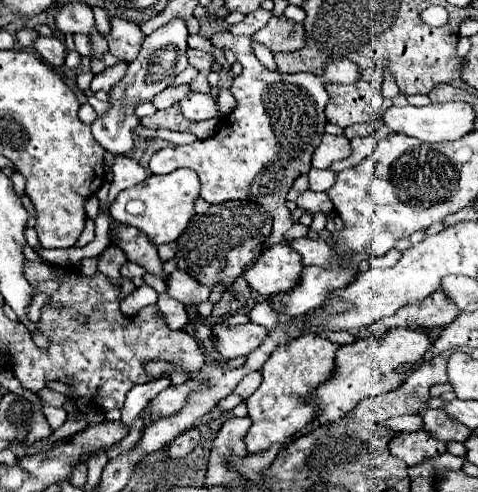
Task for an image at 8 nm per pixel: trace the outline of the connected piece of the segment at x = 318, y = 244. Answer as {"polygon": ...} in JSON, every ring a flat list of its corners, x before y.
{"polygon":[[321,237,319,239,295,239,291,241,291,247,301,253,303,265,319,265,319,267,329,267,329,261,333,255,337,255,335,247,329,247]]}

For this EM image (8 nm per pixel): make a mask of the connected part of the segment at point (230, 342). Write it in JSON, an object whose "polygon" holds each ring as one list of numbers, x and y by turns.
{"polygon":[[215,323,211,325,211,333,215,337,213,347,223,359,247,357,263,343,263,337,267,337,267,331,257,323,247,325]]}

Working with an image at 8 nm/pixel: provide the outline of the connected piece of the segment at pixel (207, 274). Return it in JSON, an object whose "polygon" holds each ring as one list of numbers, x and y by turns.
{"polygon":[[225,201,225,203,211,205,211,211,205,215,195,215,191,219,191,223,187,225,187,229,183,231,183,235,177,239,177,243,179,243,177,255,175,255,177,267,187,271,191,277,199,279,201,283,205,283,209,287,213,287,215,283,229,287,241,275,243,267,247,267,249,263,253,263,257,259,257,255,261,253,261,247,269,235,271,235,271,217,259,203,255,203,255,201]]}

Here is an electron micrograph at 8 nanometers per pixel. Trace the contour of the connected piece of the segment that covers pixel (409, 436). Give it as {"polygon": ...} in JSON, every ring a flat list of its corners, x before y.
{"polygon":[[425,429,417,433,399,433,391,441,391,453,403,459,407,465,419,465,431,457,443,455,447,451,447,443,433,439]]}

